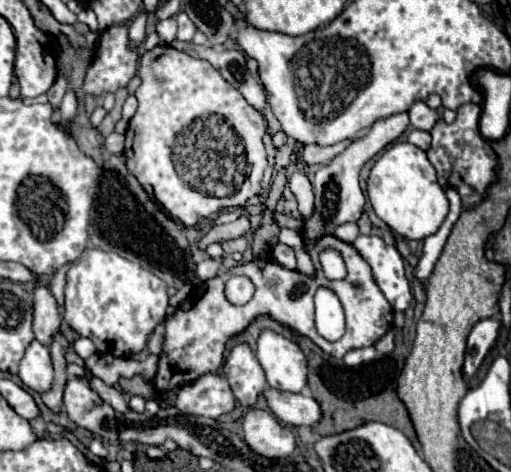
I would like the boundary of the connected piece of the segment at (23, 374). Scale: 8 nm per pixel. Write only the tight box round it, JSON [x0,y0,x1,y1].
[19,340,53,394]

